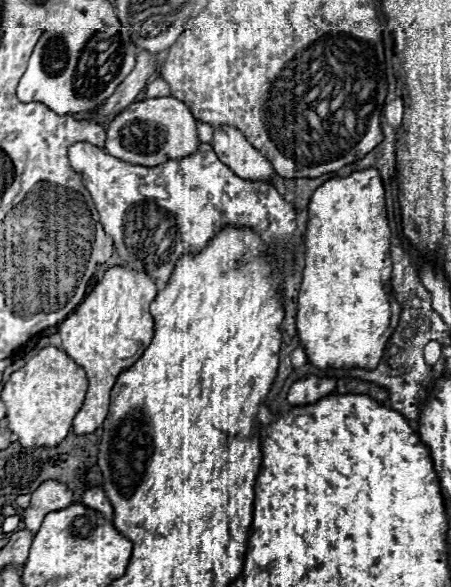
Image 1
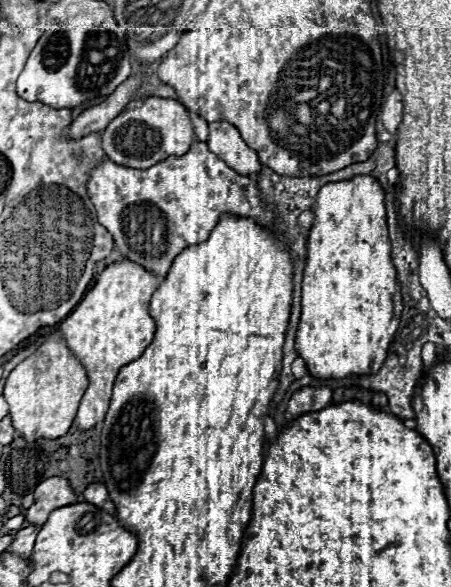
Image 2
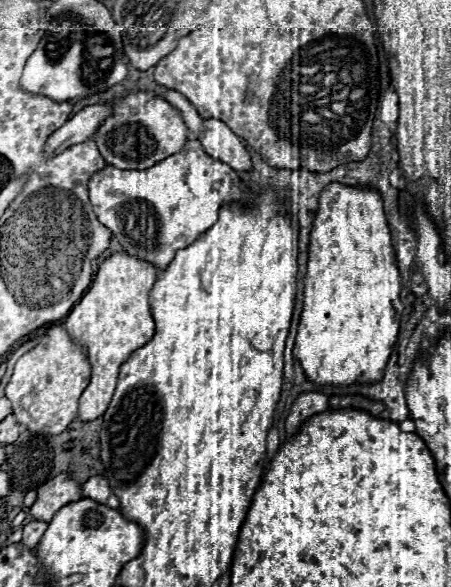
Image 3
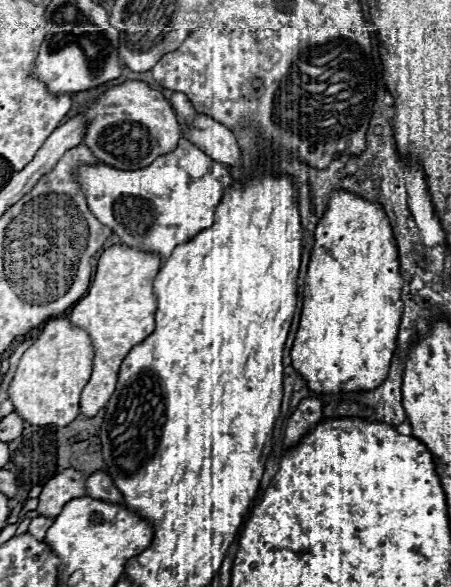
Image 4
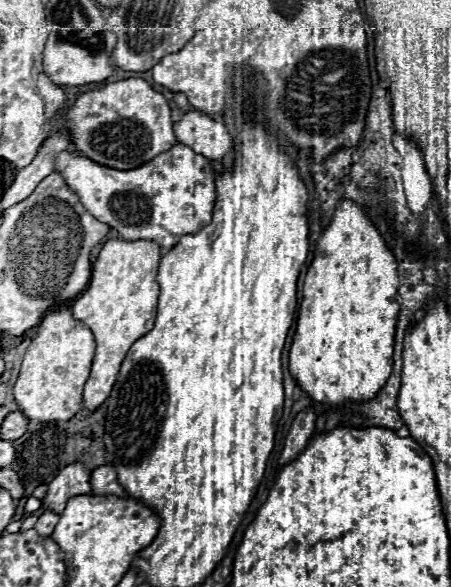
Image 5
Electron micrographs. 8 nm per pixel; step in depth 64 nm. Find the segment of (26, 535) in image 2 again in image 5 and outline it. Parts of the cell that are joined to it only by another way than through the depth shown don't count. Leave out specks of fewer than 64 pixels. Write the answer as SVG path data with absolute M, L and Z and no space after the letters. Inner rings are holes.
M46 510L46 512L38 518L38 522L36 522L34 528L38 530L40 536L50 536L50 534L54 532L58 520L60 520L60 514L56 514L56 512L52 512L52 510Z

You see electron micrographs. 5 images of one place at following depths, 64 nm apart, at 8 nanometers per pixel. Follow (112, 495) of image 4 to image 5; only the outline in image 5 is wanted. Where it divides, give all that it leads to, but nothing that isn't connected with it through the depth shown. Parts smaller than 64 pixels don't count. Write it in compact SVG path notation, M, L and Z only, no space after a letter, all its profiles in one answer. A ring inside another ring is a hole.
M112 464L94 468L90 482L92 482L92 494L96 494L96 496L104 496L104 494L114 494L120 498L126 496L124 488L120 488L120 484L116 480L116 470L112 468Z

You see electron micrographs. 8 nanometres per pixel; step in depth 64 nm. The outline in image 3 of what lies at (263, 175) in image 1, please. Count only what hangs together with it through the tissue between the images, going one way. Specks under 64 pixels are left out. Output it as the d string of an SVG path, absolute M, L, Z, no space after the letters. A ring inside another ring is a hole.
M206 118L202 126L202 134L198 136L202 148L216 160L226 162L234 170L250 170L252 162L242 144L242 140L220 120Z

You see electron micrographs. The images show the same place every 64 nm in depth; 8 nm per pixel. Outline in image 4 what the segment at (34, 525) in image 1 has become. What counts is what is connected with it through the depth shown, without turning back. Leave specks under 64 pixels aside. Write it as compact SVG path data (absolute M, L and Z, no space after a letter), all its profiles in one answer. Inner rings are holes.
M66 468L64 472L48 480L48 484L44 484L36 512L48 518L56 518L68 500L80 496L86 496L86 478L82 476L80 470Z

